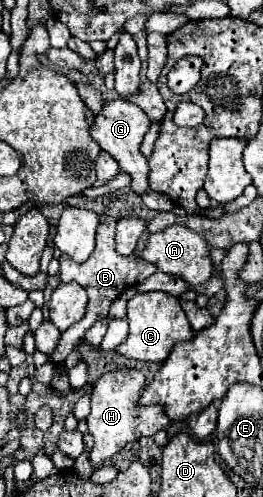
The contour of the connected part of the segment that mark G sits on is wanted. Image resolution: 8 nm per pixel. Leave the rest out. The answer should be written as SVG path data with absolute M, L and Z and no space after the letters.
M113 100L113 102L105 102L103 110L95 118L95 124L91 126L93 140L117 160L121 172L131 176L131 190L139 196L143 196L149 190L149 164L147 158L141 154L141 142L149 132L149 124L151 120L147 118L147 114L139 112L135 104L127 100Z

